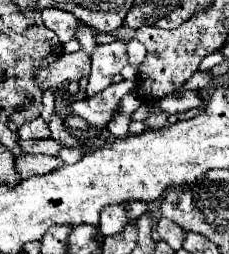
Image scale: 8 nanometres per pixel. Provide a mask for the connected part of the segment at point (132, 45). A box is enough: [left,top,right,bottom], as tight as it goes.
[128,39,146,67]

